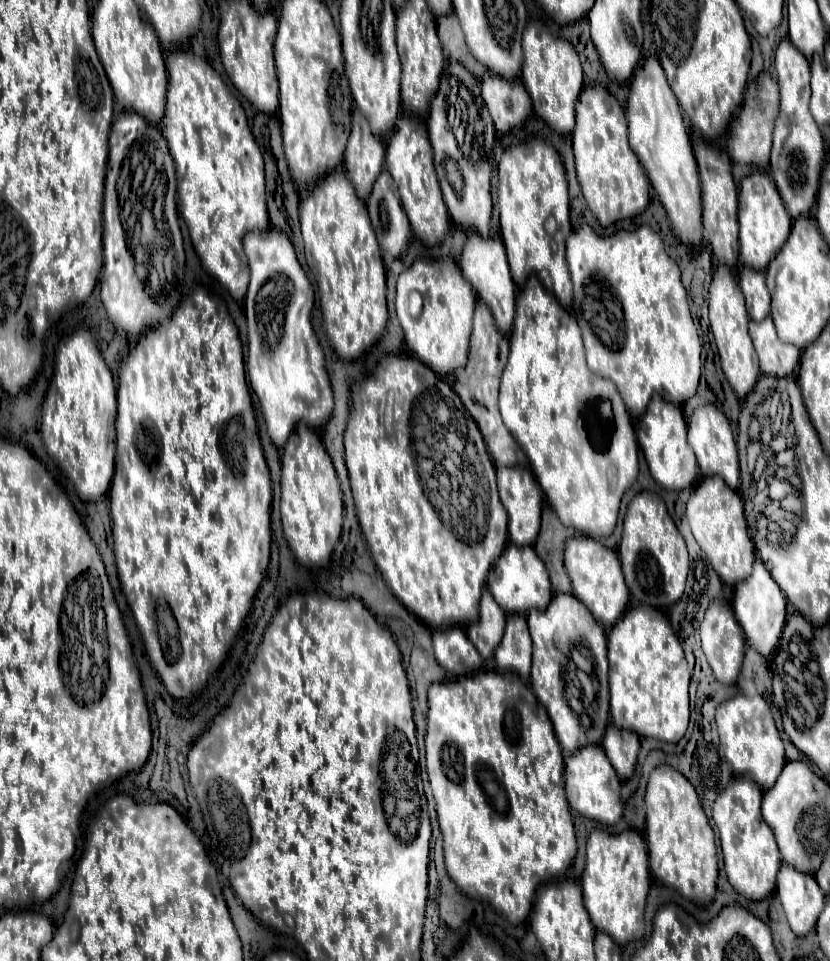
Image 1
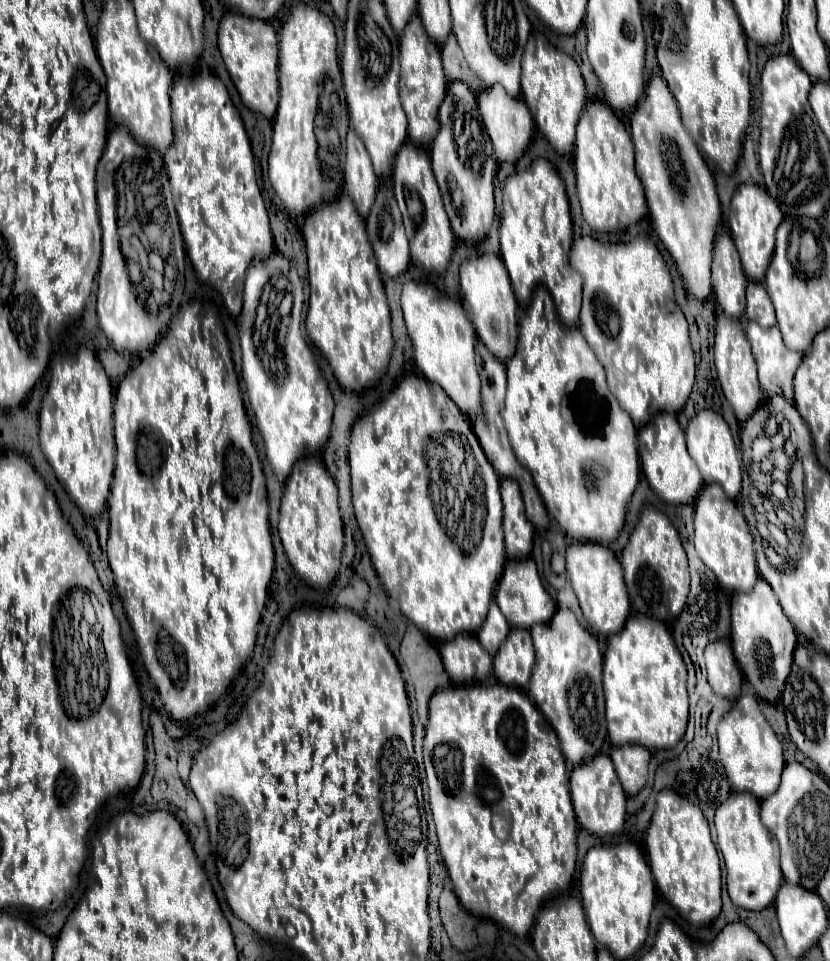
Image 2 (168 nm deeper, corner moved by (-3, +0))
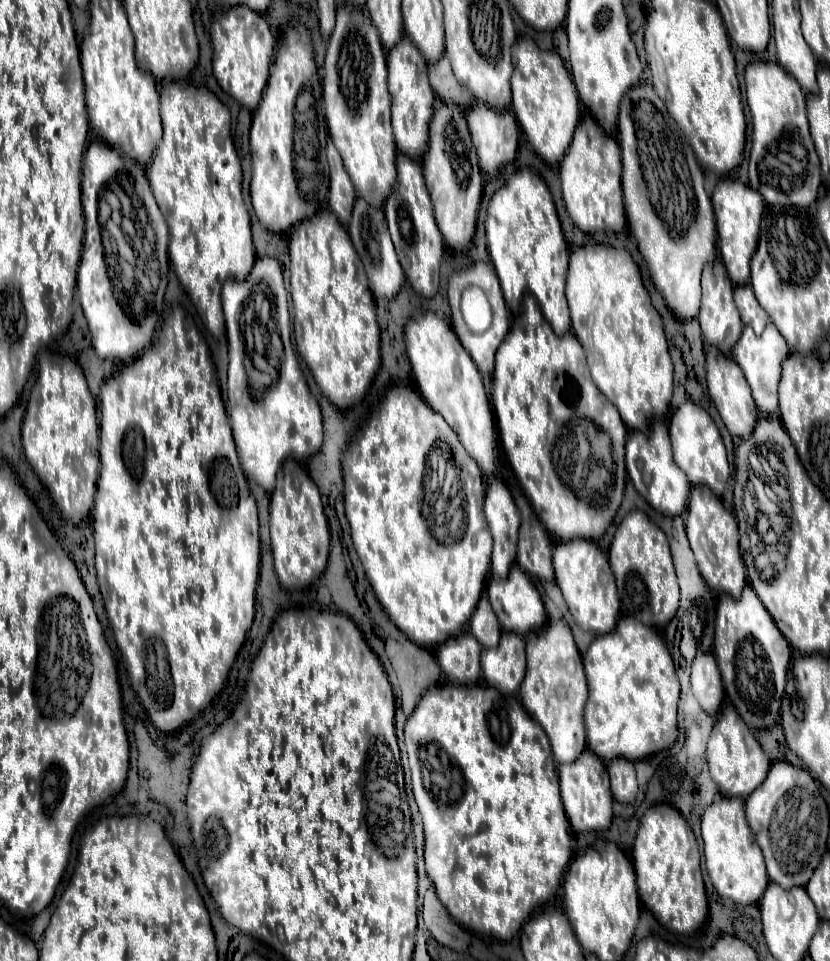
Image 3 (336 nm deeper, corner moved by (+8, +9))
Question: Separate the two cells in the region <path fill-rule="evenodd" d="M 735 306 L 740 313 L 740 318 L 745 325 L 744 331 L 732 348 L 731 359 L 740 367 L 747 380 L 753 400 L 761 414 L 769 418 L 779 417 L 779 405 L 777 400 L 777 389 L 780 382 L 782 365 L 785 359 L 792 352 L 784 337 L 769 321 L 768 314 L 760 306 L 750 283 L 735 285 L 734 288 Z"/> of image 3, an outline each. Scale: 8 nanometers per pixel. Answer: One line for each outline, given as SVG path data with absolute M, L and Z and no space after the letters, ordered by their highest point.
M750 283L735 285L734 299L743 324L753 328L755 334L761 334L769 324L769 317L760 306Z
M772 321L766 325L765 330L761 334L755 334L753 328L745 325L744 331L732 348L731 359L740 367L745 379L747 380L753 400L761 414L768 415L769 418L779 417L779 405L777 400L777 389L780 382L782 365L789 356L790 347L784 337L774 326Z

